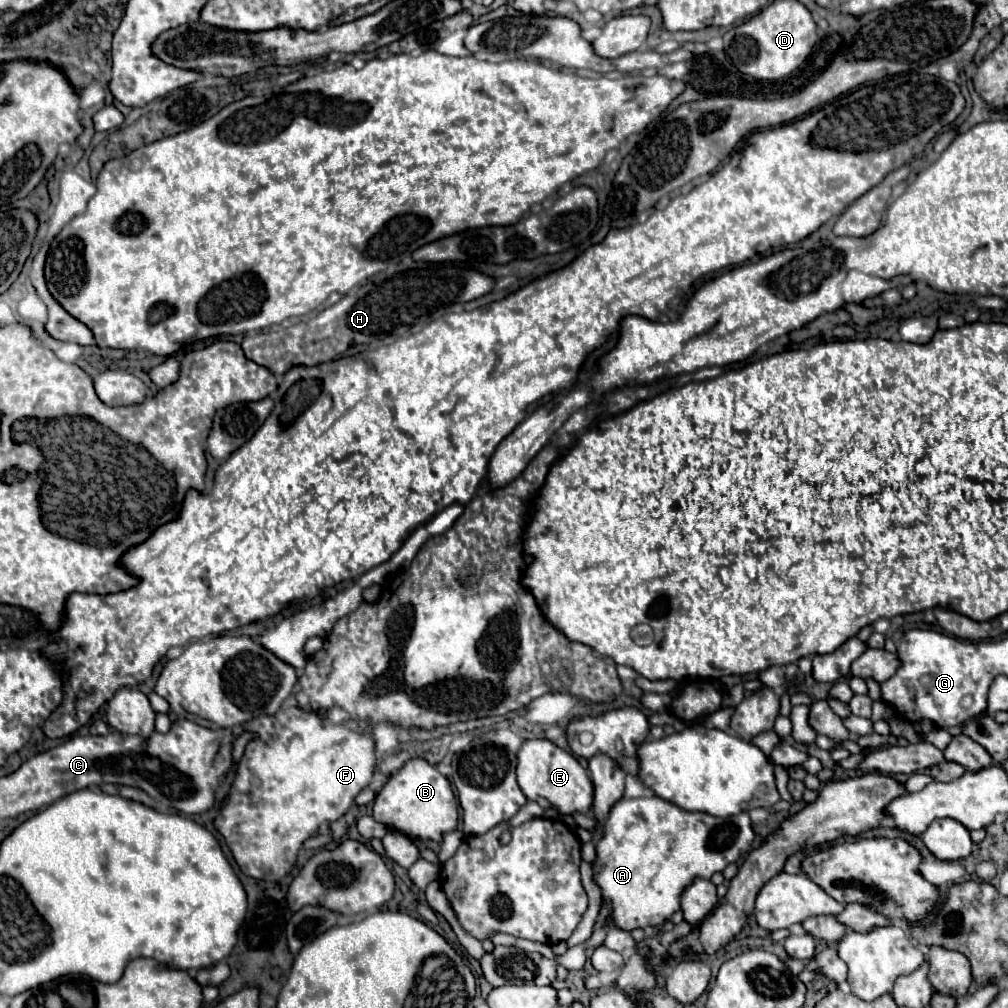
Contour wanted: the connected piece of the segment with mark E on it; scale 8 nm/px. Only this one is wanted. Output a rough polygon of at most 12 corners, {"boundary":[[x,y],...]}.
{"boundary":[[549,740],[517,754],[529,800],[561,814],[593,806],[587,770]]}

